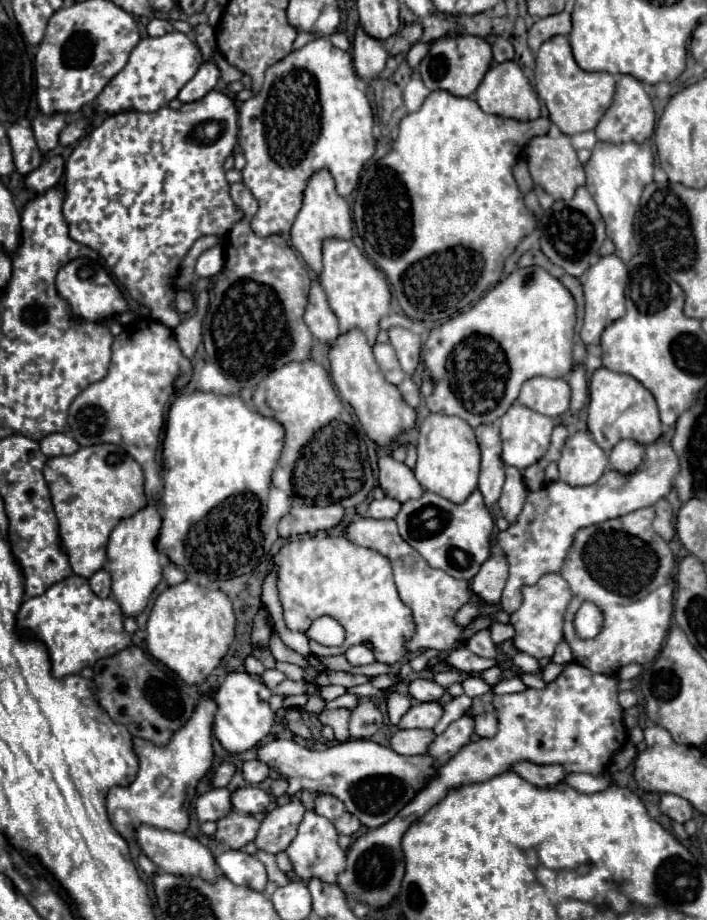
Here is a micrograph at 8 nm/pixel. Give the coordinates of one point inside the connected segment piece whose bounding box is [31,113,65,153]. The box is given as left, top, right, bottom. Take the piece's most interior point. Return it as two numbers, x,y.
46,134

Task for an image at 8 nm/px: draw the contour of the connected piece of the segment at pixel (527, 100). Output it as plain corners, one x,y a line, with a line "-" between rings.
505,61
505,63
493,63
491,69
485,73
479,89
477,89
477,103
485,113
493,113
493,115
501,115
501,117
511,117
511,119
519,119
519,121
529,121
529,119
537,119
541,105
537,95
531,89
529,79
523,75
521,67
513,61

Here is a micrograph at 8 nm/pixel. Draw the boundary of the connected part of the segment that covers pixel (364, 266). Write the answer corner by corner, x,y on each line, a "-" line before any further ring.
331,237
323,241
323,271
319,273
319,279
327,293
329,307
339,319
339,329
349,331
357,327
367,335
369,343
375,345
379,319
389,313
391,303
391,291
385,275
371,265
371,261
357,249
353,241

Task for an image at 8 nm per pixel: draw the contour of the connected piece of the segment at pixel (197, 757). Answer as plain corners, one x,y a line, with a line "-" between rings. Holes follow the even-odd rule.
205,693
197,703
189,721
179,727
167,745
159,747
147,739
135,737
133,749
139,759
139,771
129,785
115,785
107,791
105,807
111,825
125,837
131,839
139,825
153,825
157,829
169,831
185,831
189,825
185,799
189,785
197,787
197,781
211,769
213,747
211,747
211,725
217,711
215,693
-
187,819
187,825
185,825

